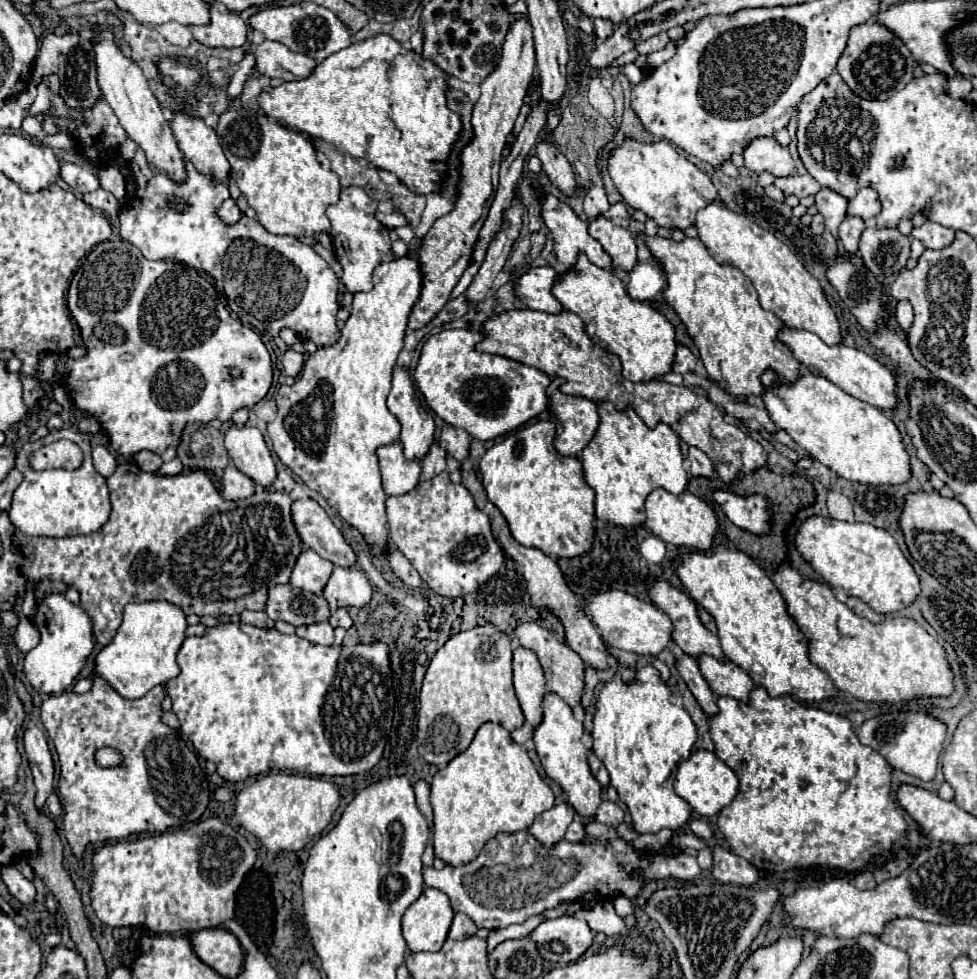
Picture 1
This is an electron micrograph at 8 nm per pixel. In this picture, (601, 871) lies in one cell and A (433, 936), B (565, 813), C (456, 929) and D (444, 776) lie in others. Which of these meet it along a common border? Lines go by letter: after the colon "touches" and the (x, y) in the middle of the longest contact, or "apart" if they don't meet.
A: touches (443, 893)
B: touches (541, 842)
C: touches (469, 917)
D: touches (467, 862)

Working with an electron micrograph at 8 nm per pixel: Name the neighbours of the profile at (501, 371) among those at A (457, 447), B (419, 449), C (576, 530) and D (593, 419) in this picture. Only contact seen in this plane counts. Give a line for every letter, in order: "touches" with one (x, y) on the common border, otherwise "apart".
A: touches (460, 427)
B: touches (414, 383)
C: touches (517, 428)
D: touches (545, 393)

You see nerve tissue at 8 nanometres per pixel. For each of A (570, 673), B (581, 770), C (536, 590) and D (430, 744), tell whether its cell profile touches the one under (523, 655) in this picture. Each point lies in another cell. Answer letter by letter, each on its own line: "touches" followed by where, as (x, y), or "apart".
A: touches (539, 663)
B: touches (542, 711)
C: apart
D: touches (513, 686)

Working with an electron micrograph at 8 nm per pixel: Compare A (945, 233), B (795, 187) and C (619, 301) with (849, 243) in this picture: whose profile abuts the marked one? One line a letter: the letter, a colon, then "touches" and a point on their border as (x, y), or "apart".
A: apart
B: apart
C: apart

